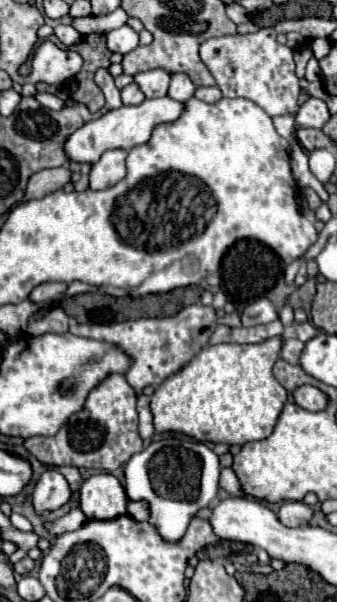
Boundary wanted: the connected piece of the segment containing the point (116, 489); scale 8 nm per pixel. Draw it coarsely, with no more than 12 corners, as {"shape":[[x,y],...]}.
{"shape":[[111,473],[81,485],[87,519],[127,513],[127,493]]}

